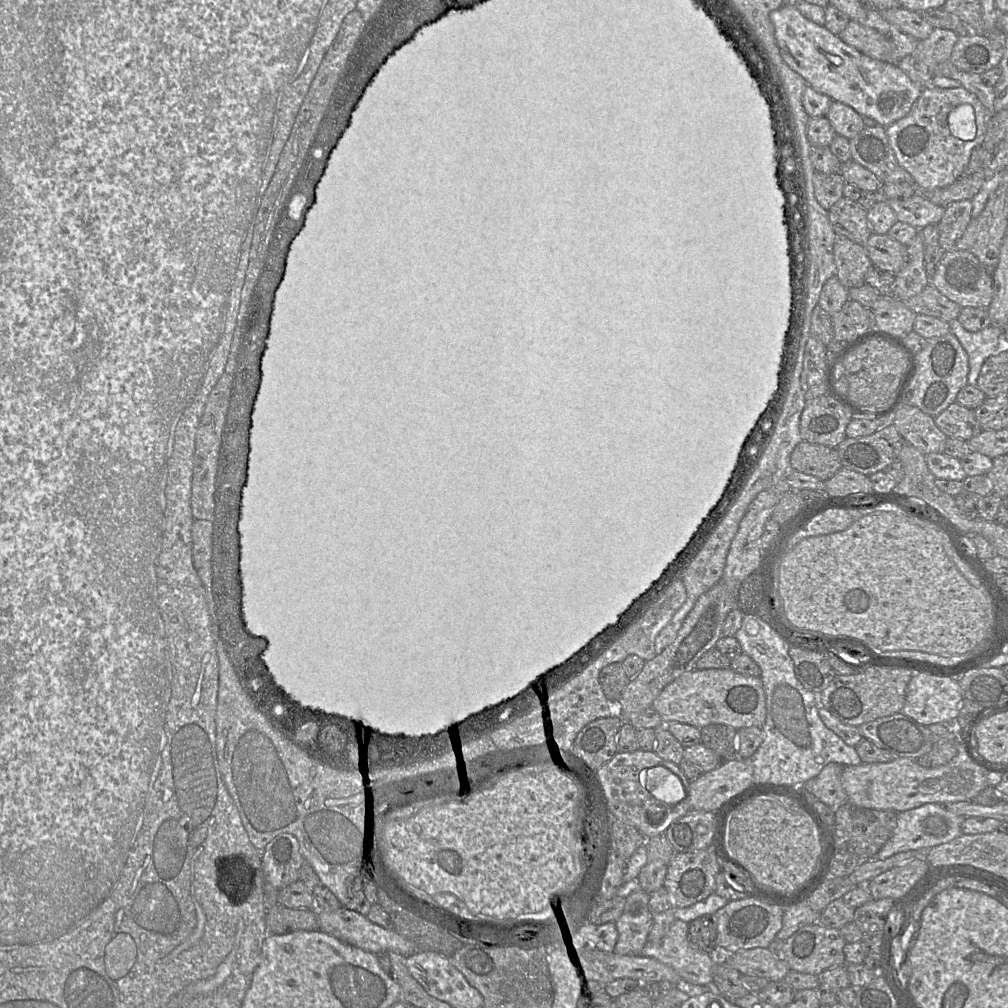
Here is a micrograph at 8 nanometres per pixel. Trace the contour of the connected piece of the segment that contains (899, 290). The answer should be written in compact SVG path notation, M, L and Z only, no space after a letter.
M920 232L907 245L908 262L895 275L893 297L903 301L919 294L929 283L925 265L925 245Z

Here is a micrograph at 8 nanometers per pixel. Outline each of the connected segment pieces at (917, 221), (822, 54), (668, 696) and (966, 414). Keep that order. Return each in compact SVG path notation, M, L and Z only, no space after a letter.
M917 191L908 199L886 199L896 214L897 220L921 229L929 224L939 224L945 207L930 202Z
M785 4L772 11L770 20L775 28L775 38L783 60L805 79L807 85L819 93L828 95L833 101L851 106L861 116L870 117L879 125L887 127L905 117L922 93L924 86L913 82L897 65L866 56L824 26L805 18L794 5Z
M731 668L694 670L668 684L652 708L659 713L664 725L683 723L699 729L711 724L723 724L736 730L750 726L762 728L766 698L760 677L742 675Z
M953 402L934 420L948 438L969 440L982 431L974 410Z

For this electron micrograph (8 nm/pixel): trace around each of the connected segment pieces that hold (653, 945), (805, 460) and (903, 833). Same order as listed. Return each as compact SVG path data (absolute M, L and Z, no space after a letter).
M677 920L659 942L647 942L641 955L672 967L687 986L703 986L713 982L716 955L695 948L688 939L689 923Z
M802 441L791 454L790 468L827 481L842 468L842 464L836 448Z
M926 803L920 807L897 812L897 826L891 838L872 859L883 860L898 852L930 849L939 844L950 842L962 834L961 824L964 818L938 803Z

